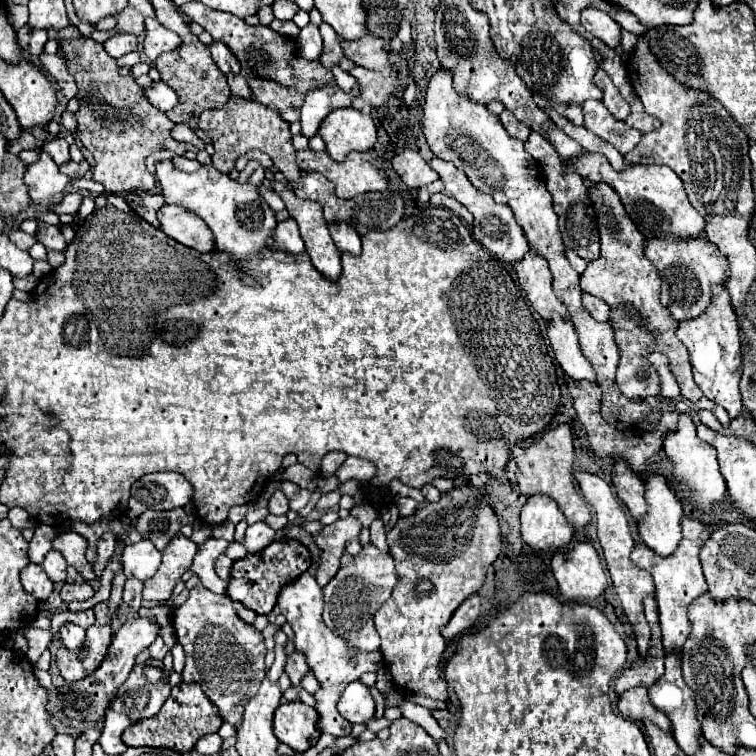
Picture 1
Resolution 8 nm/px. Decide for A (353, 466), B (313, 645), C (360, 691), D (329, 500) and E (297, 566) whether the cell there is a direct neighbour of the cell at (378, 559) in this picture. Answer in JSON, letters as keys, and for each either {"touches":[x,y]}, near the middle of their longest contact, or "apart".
{"A":"apart","B":{"touches":[335,631]},"C":"apart","D":"apart","E":"apart"}

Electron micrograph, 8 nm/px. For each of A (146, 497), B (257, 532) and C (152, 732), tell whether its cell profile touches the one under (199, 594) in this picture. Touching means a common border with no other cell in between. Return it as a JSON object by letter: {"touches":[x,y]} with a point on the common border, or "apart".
{"A":"apart","B":"apart","C":{"touches":[206,697]}}

